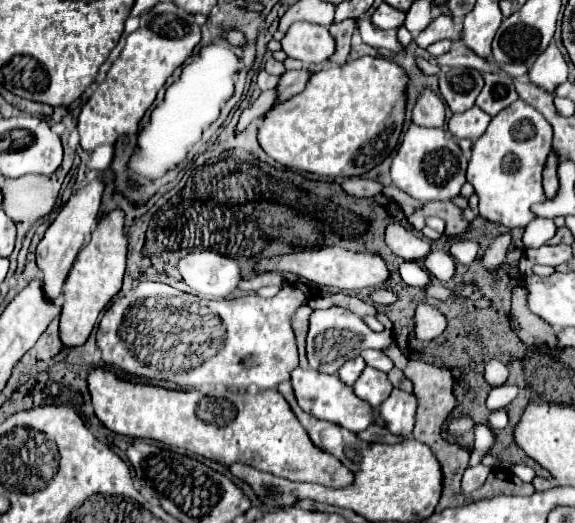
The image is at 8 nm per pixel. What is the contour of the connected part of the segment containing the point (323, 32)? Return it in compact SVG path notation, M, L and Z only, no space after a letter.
M306 22L292 24L280 44L286 56L298 58L304 64L320 64L334 54L334 38L328 28Z

